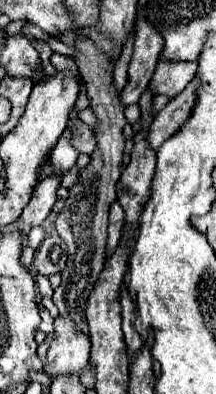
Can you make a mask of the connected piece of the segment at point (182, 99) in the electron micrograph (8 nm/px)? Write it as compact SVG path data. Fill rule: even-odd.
M191 80L189 86L179 96L169 100L169 104L155 114L151 126L145 132L145 140L149 148L157 150L163 144L163 140L167 140L175 130L179 130L179 126L187 120L191 106L195 104L197 88L199 88L199 82Z

